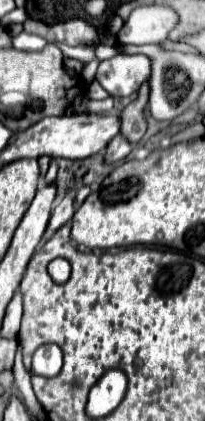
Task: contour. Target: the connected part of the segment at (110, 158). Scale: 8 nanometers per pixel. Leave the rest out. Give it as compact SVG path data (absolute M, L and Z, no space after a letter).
M118 134L114 140L110 140L110 144L106 146L106 164L116 164L120 160L124 160L130 154L132 146Z

